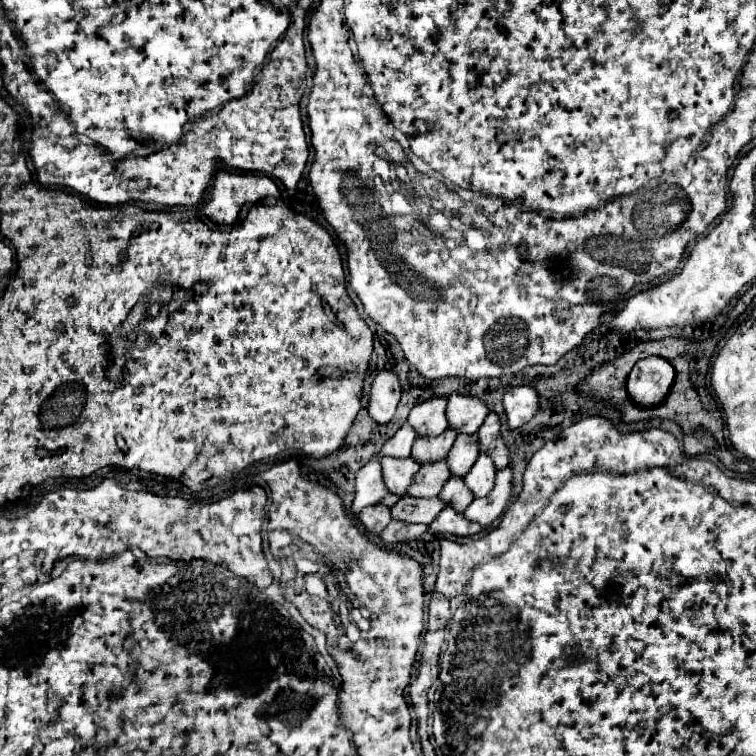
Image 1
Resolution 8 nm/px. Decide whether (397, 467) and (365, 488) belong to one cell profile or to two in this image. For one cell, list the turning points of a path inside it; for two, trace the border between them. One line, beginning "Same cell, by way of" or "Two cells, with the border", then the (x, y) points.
Two cells, with the border (379, 457), (383, 472), (383, 479), (386, 483), (386, 486), (388, 487), (388, 490), (393, 491), (394, 494), (403, 495)

